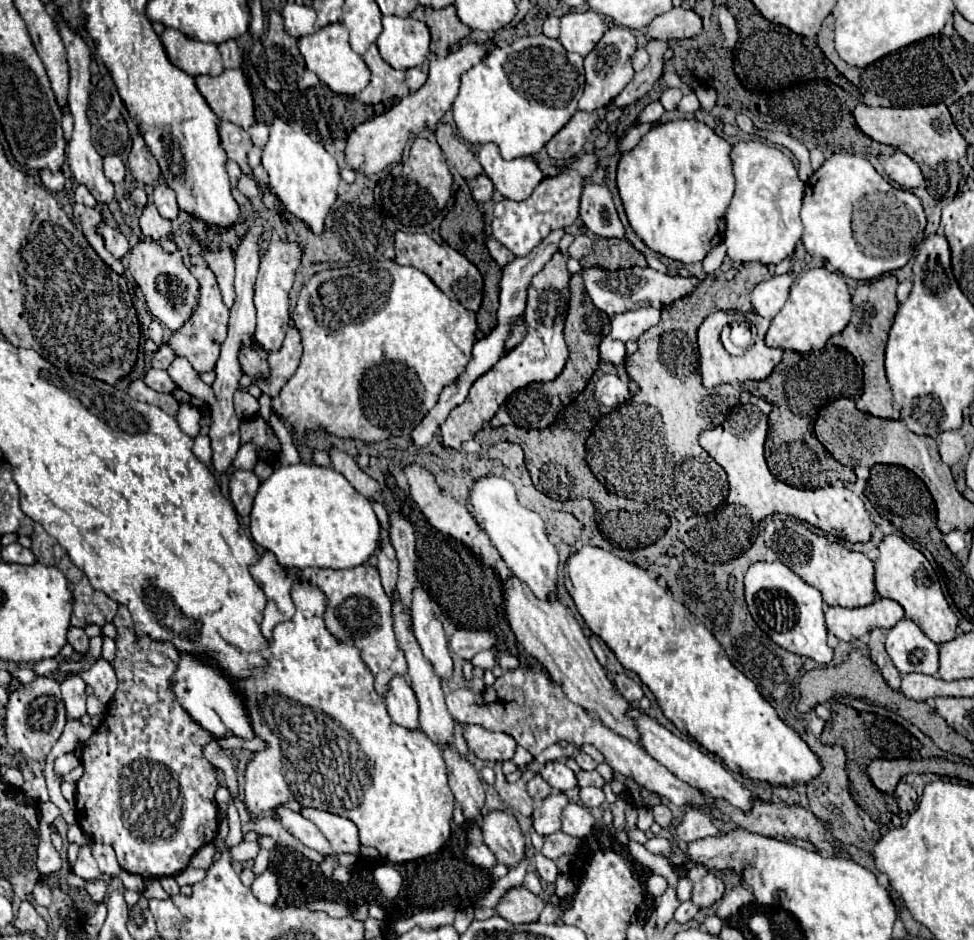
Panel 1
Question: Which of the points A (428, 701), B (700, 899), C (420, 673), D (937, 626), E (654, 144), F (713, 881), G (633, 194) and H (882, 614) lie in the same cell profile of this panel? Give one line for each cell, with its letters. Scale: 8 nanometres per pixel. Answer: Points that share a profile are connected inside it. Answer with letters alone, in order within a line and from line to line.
A C
B F
D
E G
H

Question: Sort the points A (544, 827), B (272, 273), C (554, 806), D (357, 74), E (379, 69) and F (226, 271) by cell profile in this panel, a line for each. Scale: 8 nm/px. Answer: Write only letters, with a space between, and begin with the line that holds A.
A C
B
D
E
F

